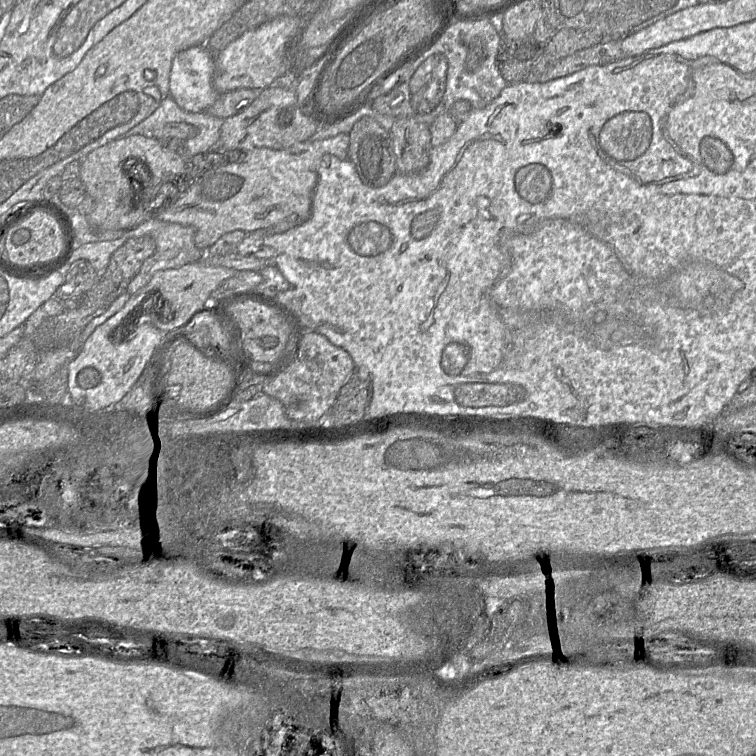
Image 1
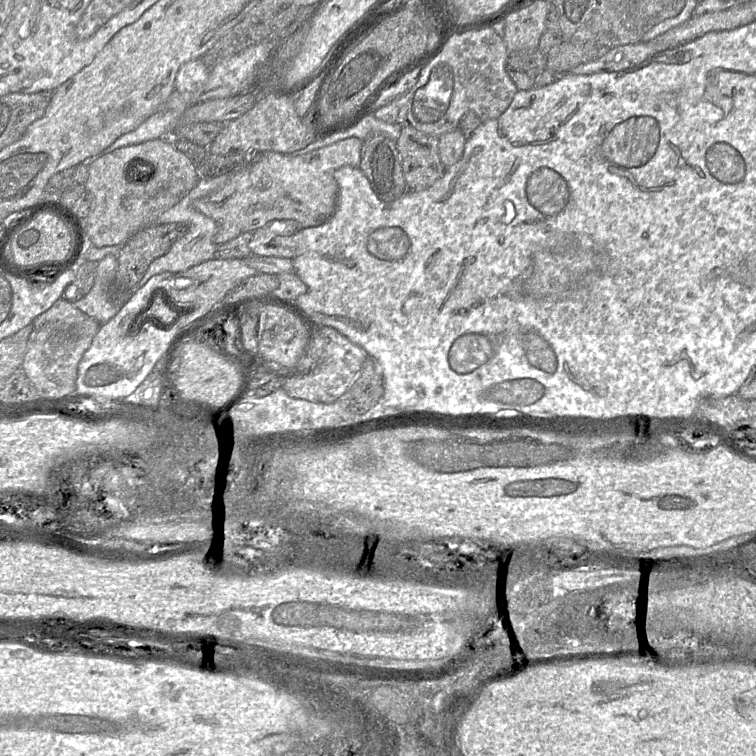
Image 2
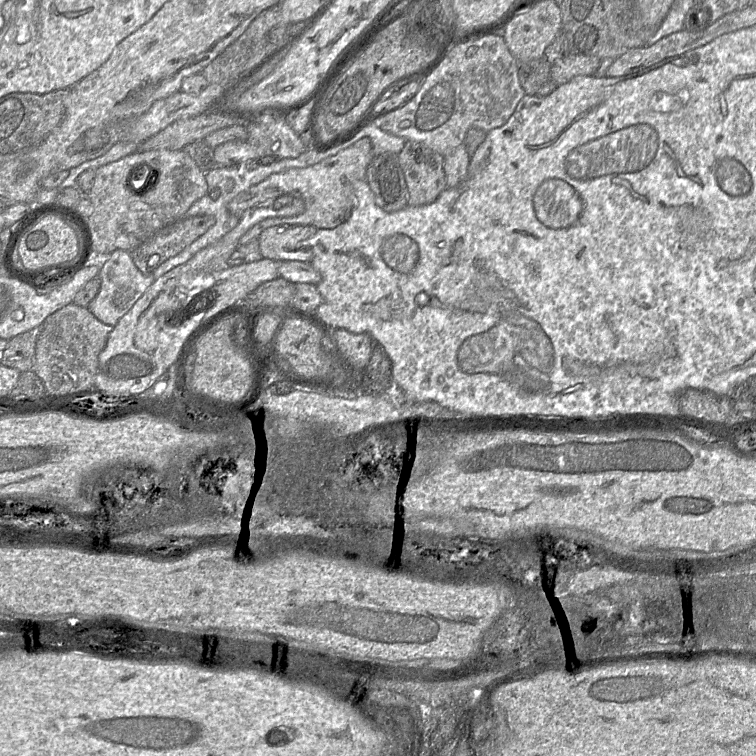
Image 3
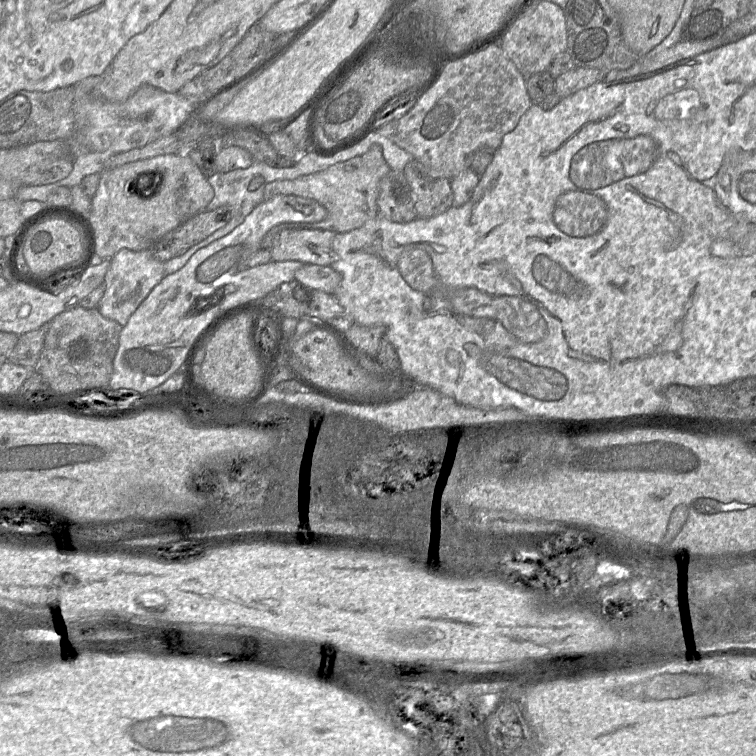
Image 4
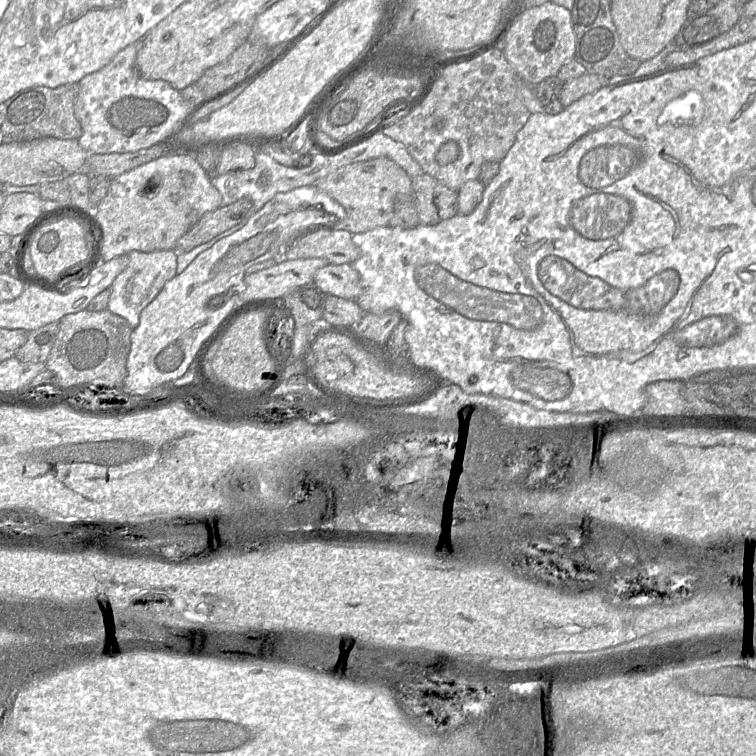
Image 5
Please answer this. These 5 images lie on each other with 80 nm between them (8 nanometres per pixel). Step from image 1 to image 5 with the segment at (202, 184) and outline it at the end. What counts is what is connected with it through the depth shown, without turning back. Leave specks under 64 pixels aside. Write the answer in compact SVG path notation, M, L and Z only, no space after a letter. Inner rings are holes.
M378 157L343 166L312 185L336 200L346 212L343 220L333 226L321 227L345 230L351 234L389 225L398 195L413 195L412 178L388 157Z

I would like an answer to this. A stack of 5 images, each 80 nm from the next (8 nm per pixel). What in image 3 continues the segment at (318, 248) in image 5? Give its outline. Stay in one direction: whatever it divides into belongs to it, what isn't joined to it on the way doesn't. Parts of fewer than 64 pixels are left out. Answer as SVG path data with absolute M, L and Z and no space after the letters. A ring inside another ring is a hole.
M278 225L265 229L259 237L263 258L274 261L310 262L311 239L318 228L302 225Z

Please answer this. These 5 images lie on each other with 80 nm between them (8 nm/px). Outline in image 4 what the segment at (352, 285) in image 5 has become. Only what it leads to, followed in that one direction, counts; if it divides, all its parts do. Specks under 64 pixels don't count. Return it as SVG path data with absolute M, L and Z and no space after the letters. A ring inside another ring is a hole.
M304 264L295 272L294 280L307 289L335 294L341 282L341 276L331 266Z

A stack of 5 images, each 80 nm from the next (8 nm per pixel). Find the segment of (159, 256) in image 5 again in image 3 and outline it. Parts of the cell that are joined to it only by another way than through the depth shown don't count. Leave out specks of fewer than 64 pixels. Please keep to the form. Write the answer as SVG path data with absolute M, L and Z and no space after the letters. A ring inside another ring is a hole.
M115 250L109 255L99 277L100 290L87 308L98 320L110 326L115 326L155 281L152 274L142 273L137 268L131 253L125 250Z

